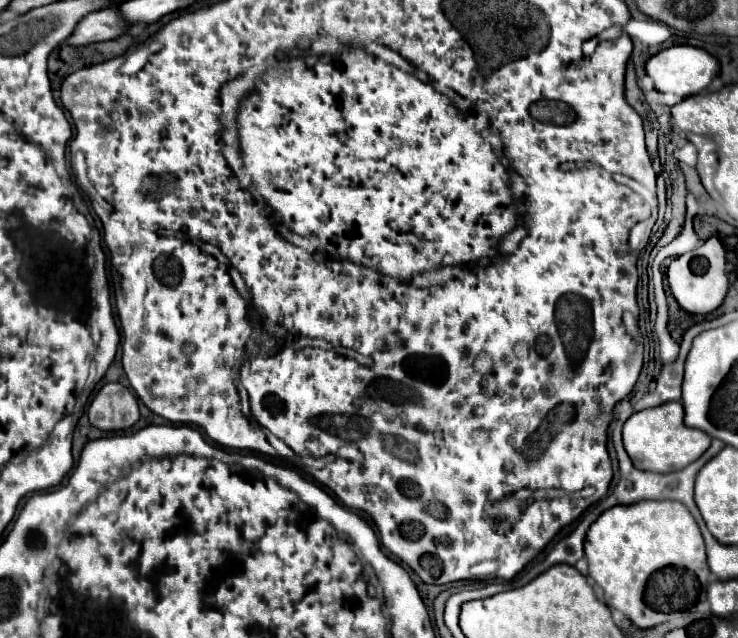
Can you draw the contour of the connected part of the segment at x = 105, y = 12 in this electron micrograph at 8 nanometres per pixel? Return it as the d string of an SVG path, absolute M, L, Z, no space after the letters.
M100 9L96 13L88 13L88 17L76 25L72 37L68 37L66 43L72 47L82 47L96 41L116 39L122 33L128 33L128 27L122 23L118 9Z

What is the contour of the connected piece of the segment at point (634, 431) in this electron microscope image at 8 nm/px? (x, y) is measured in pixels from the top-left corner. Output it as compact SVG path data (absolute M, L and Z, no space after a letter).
M664 403L660 407L634 413L624 423L622 437L624 437L624 449L630 455L636 469L654 471L654 473L680 471L692 461L696 461L710 447L710 437L706 433L684 425L682 403Z

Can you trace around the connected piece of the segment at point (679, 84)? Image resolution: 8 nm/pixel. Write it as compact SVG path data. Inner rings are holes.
M674 45L670 49L660 51L646 63L646 73L654 79L654 85L658 91L672 91L680 97L690 97L700 91L704 91L714 77L720 73L720 63L714 55L710 55L702 47L692 47L692 45Z

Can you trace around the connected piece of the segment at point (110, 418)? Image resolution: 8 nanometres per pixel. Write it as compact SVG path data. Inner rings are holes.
M106 383L90 403L90 423L102 431L130 429L140 413L134 395L120 383Z

